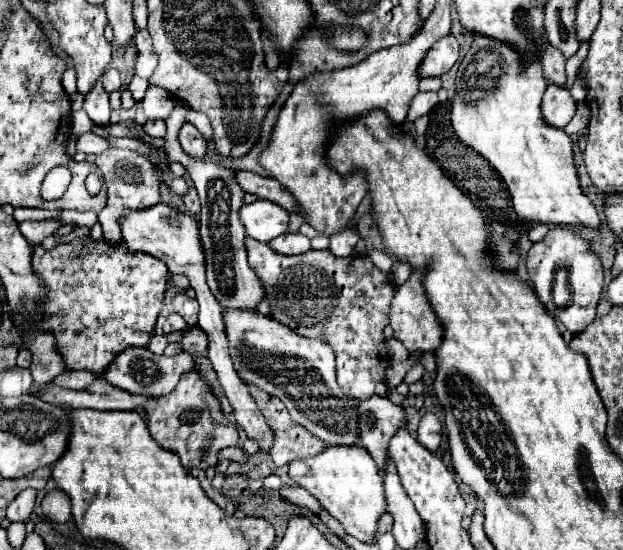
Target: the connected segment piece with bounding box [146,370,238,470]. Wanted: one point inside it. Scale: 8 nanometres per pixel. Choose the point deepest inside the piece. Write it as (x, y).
(184, 421)

